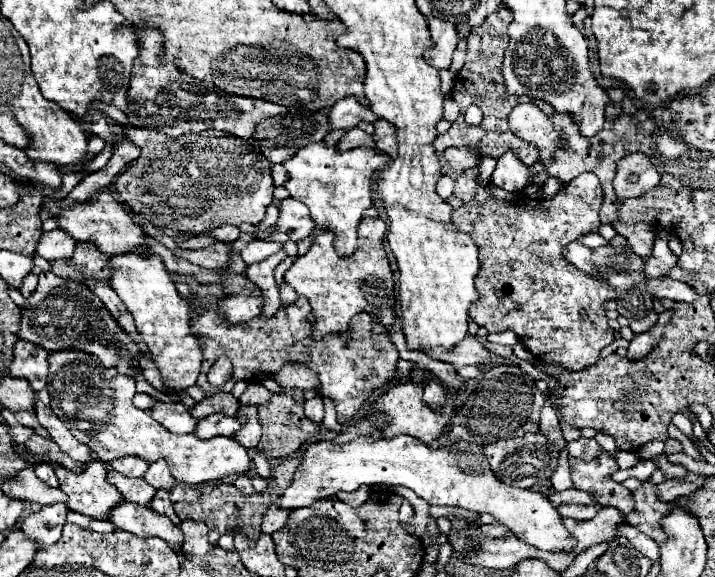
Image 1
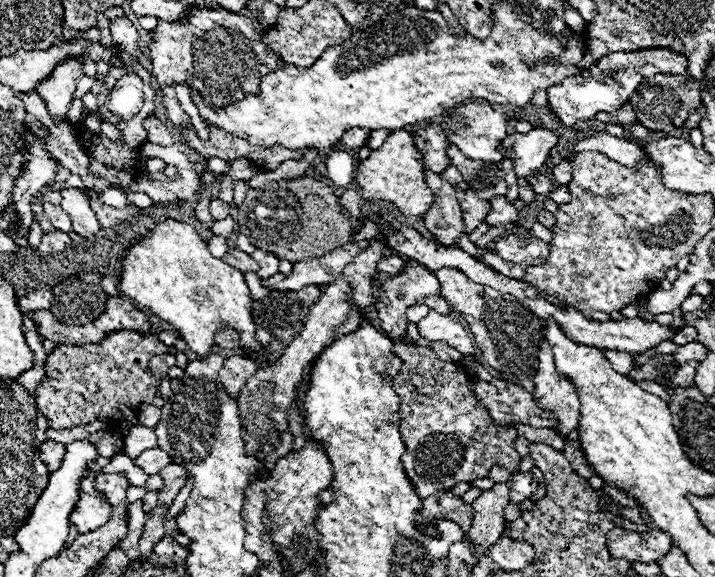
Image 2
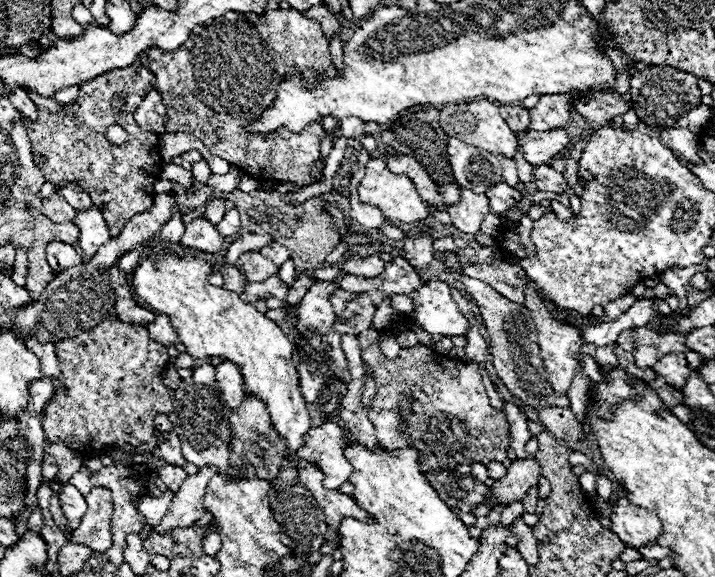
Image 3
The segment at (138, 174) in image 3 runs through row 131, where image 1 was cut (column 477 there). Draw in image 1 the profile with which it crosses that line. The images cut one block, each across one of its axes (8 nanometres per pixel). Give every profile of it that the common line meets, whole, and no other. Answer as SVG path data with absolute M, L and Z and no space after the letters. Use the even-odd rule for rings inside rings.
M502 6L498 8L492 16L488 16L484 20L484 24L472 28L472 34L468 36L468 50L466 50L466 64L462 66L462 70L456 76L454 82L454 90L452 90L452 98L458 102L460 106L460 118L456 118L456 122L450 126L448 132L438 134L438 138L434 140L434 148L438 152L444 152L448 146L470 146L470 144L478 144L482 156L494 156L500 158L504 154L504 148L514 150L520 160L524 164L534 164L538 160L538 148L534 144L528 144L526 140L520 140L516 134L512 134L512 130L508 128L508 120L504 116L508 116L512 112L512 108L520 102L534 102L542 112L552 114L554 110L544 104L542 100L530 100L526 96L508 96L508 92L504 92L504 78L502 78L502 60L504 60L504 52L508 48L508 24L512 22L512 12ZM476 104L484 118L478 126L468 126L464 122L464 110L468 106Z

